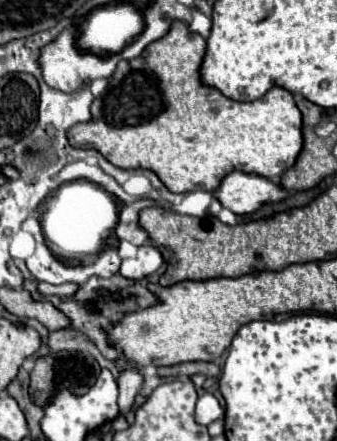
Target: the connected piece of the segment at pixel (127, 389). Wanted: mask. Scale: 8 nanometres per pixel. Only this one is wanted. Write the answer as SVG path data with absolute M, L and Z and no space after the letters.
M127 370L119 374L119 408L121 414L129 412L133 408L133 398L139 392L143 384L143 376L137 370Z

